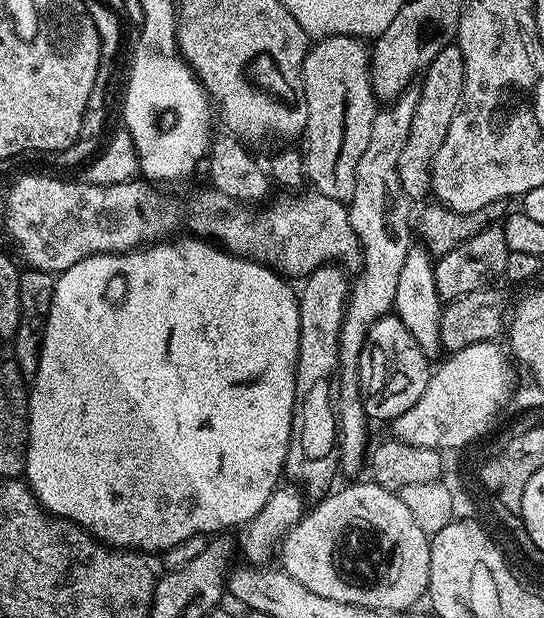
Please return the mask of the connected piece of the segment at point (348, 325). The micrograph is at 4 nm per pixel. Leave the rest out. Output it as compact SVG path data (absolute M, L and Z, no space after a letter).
M413 85L405 89L397 99L377 110L374 121L370 125L370 145L366 145L366 153L358 161L356 170L356 184L354 197L347 204L350 225L354 229L362 248L362 264L364 268L360 276L355 276L348 296L348 308L342 321L340 334L340 457L338 467L348 477L356 475L366 463L366 448L368 443L368 426L370 420L364 412L364 403L360 399L360 354L364 348L364 339L368 330L379 321L382 316L392 311L394 293L398 290L398 276L406 262L406 253L414 246L414 207L413 200L408 198L406 189L402 189L402 177L398 177L398 161L402 158L402 149L406 145L406 137L410 137L410 121L414 121L414 109L418 109L419 86Z

